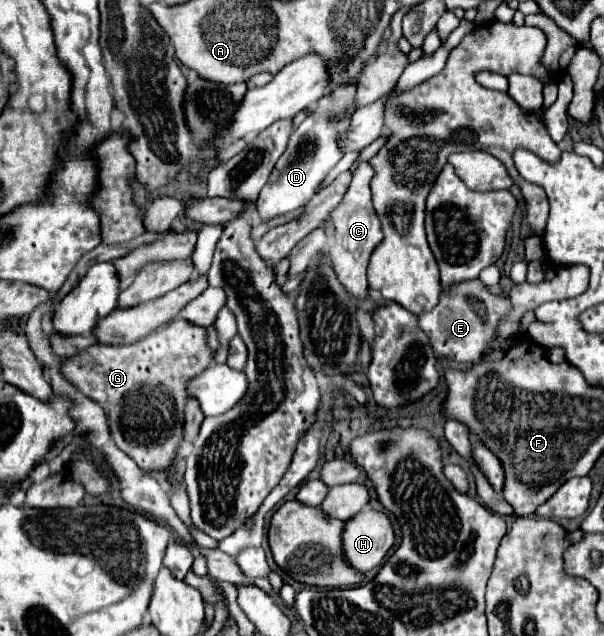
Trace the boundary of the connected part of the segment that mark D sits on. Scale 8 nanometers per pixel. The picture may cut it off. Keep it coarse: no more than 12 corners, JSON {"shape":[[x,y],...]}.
{"shape":[[356,83],[318,101],[258,195],[260,221],[314,197],[342,159]]}

